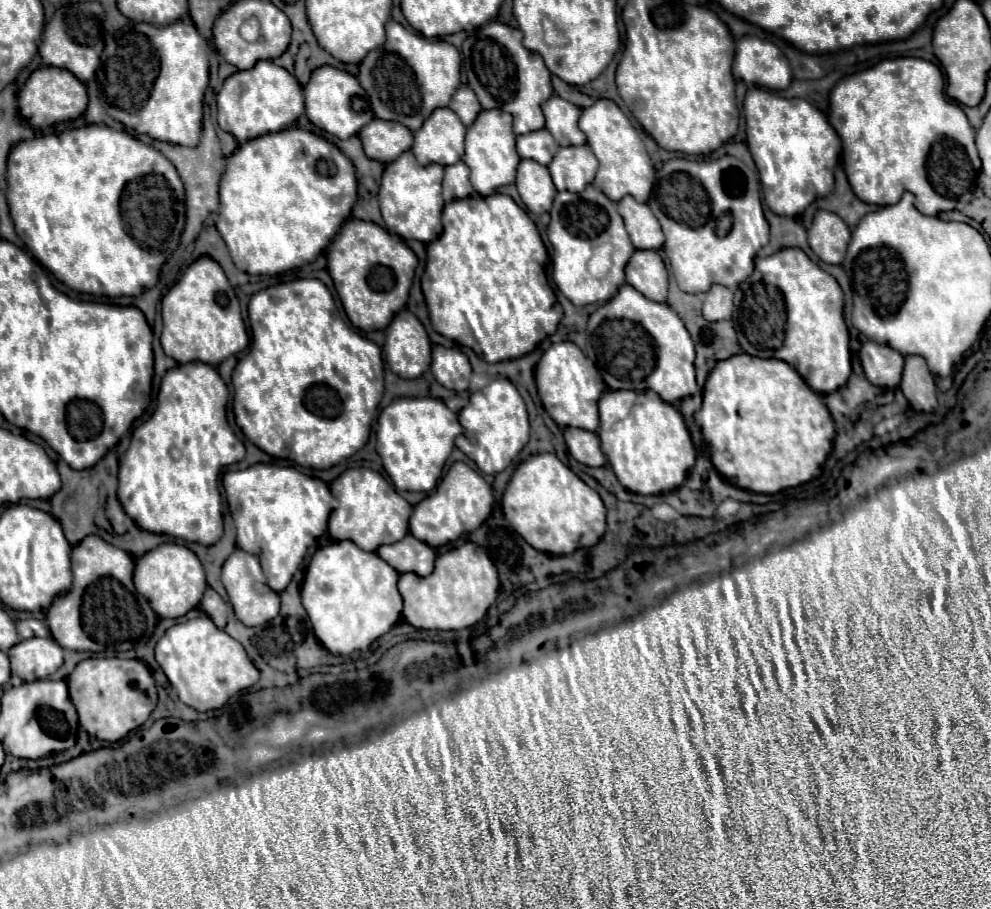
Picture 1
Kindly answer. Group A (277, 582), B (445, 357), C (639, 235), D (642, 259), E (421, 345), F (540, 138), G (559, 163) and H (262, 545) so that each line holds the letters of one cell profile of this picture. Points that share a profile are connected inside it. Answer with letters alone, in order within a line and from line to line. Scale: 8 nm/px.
A H
B
C
D
E
F
G

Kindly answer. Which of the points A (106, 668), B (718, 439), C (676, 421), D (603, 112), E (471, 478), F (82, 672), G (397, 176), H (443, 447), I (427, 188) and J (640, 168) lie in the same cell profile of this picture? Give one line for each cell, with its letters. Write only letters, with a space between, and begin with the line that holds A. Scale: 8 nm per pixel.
A F
B
C
D J
E
G I
H

